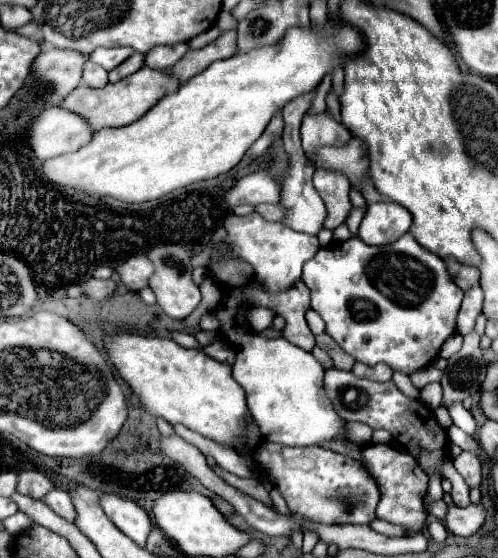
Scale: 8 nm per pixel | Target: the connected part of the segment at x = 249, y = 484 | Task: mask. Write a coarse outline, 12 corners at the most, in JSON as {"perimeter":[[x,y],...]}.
{"perimeter":[[220,467],[212,470],[227,484],[263,503],[273,504],[259,480],[239,478]]}

